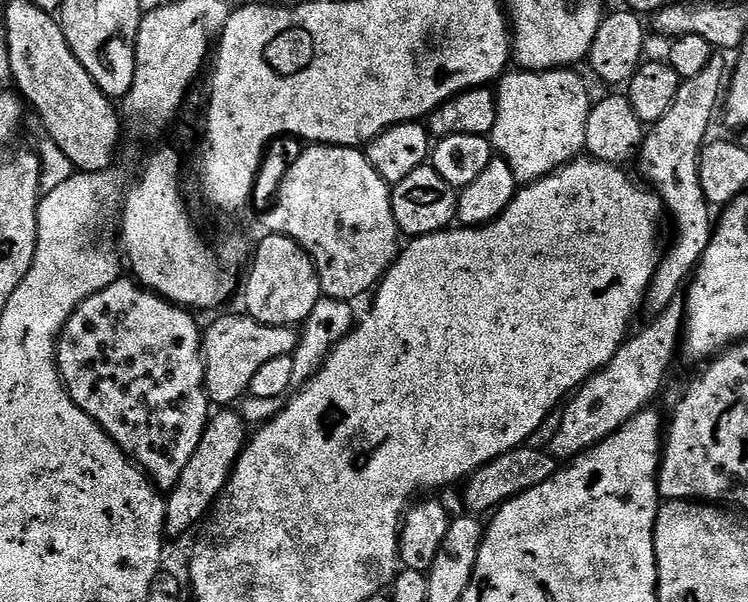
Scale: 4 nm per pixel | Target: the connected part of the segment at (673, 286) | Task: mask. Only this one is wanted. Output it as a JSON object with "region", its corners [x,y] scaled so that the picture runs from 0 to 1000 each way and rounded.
{"region":[[[963,86],[953,88],[948,108],[939,116],[937,123],[933,123],[929,130],[910,135],[906,158],[901,163],[896,183],[868,214],[868,219],[862,224],[861,239],[856,246],[853,261],[856,286],[868,299],[865,304],[869,307],[870,317],[876,319],[888,337],[889,354],[894,360],[898,357],[898,372],[904,377],[898,385],[898,407],[894,412],[892,407],[886,414],[882,437],[878,439],[877,453],[866,477],[864,512],[868,512],[868,520],[872,522],[890,515],[890,508],[896,508],[896,502],[910,490],[909,470],[914,463],[918,467],[929,453],[930,440],[936,437],[936,430],[941,425],[941,417],[955,384],[955,359],[951,359],[953,354],[949,350],[948,336],[939,322],[939,302],[933,296],[930,271],[936,266],[936,252],[948,228],[947,216],[955,193],[955,183],[961,163],[964,168],[968,153],[973,108],[971,110],[971,100],[967,93],[969,91]]]}

